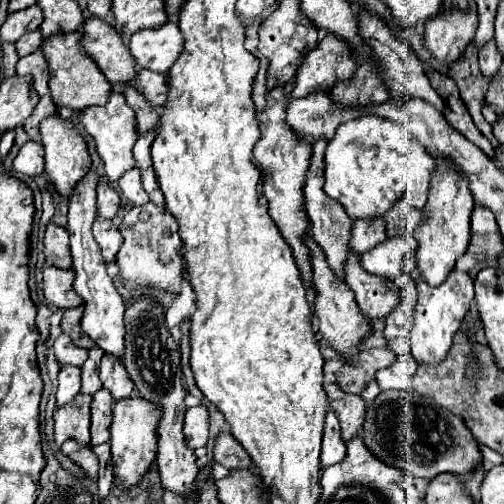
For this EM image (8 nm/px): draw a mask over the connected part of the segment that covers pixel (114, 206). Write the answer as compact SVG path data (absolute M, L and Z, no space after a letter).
M109 184L97 186L97 216L105 220L113 220L119 210L119 194L109 188Z

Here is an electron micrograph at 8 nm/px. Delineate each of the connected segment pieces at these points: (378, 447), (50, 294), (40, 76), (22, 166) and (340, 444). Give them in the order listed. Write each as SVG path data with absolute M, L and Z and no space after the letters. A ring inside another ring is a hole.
M381 392L367 406L361 440L377 460L395 466L413 478L433 480L445 472L463 478L479 460L483 460L475 438L461 418L437 406L431 398L415 396L413 392Z
M55 266L43 268L43 294L45 300L55 308L75 308L81 306L81 298L73 290L75 272L59 270Z
M41 50L33 52L31 56L19 58L19 62L17 62L17 76L31 76L33 78L33 88L37 90L37 94L39 96L49 94L49 88L47 88L49 68L47 68L47 62L45 62Z
M29 140L13 160L13 170L25 176L43 174L43 144Z
M329 408L325 416L325 428L323 428L323 448L321 448L321 466L327 468L331 464L337 464L345 458L345 442L341 440L339 420L335 412Z

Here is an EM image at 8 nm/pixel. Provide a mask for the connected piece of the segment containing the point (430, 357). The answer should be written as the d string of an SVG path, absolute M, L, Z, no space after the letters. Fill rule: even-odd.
M453 270L437 288L429 288L423 280L417 280L417 290L419 300L415 308L415 326L411 332L411 354L421 366L437 366L447 358L461 318L469 310L469 302L473 300L473 280L467 274Z

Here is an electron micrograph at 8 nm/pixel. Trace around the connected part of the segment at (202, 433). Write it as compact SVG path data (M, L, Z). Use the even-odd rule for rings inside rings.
M193 406L185 412L183 434L185 434L185 442L189 444L191 450L205 446L207 434L209 434L209 416L207 416L205 406Z

